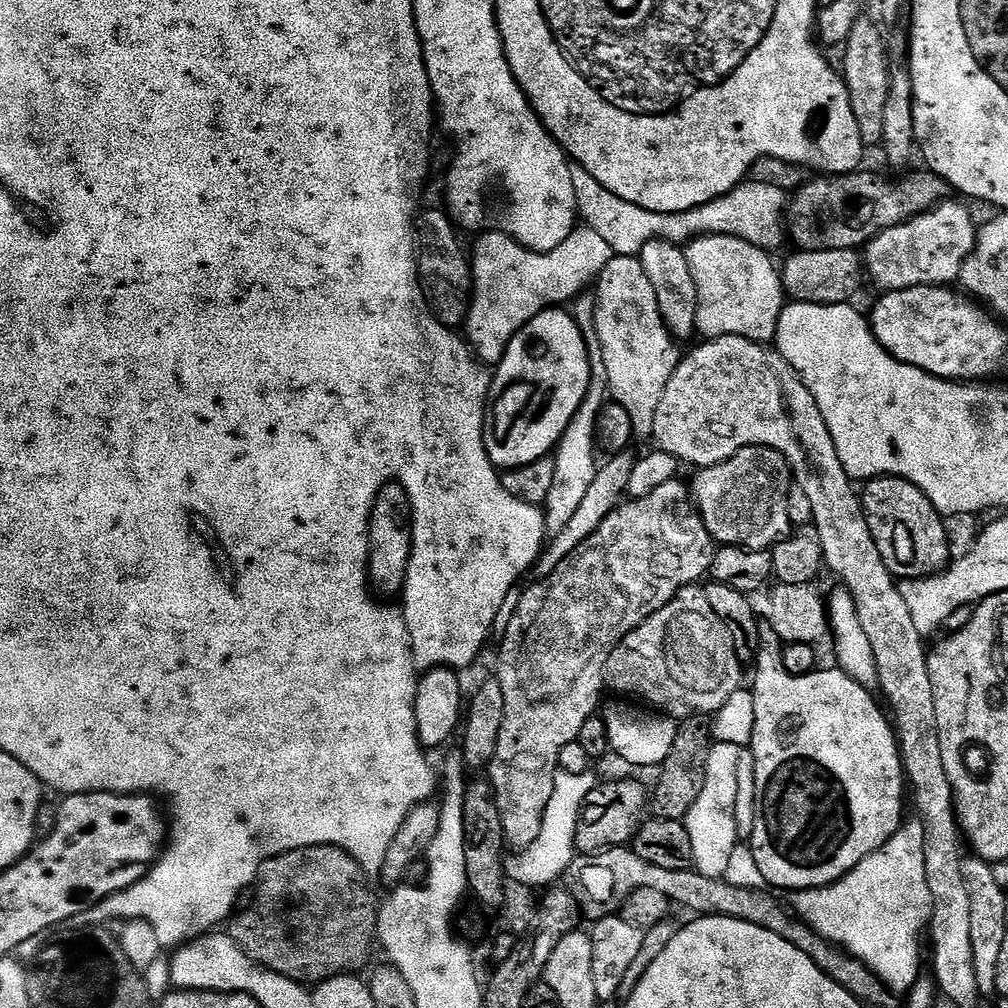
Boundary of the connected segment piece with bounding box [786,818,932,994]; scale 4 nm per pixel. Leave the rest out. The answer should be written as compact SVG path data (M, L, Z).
M912 818L907 822L901 823L900 829L889 838L884 845L879 848L874 854L867 856L862 862L858 862L858 866L854 866L854 870L850 870L841 880L836 881L835 884L829 884L826 888L810 888L807 890L792 890L787 893L788 900L786 904L789 909L807 927L815 930L817 936L822 940L827 940L829 944L843 950L847 955L860 961L864 967L873 972L882 983L886 985L893 993L904 994L909 988L916 985L916 981L921 979L922 972L920 972L920 935L925 935L926 925L932 918L932 895L928 889L928 882L926 880L926 866L924 865L924 831L920 825L919 819Z

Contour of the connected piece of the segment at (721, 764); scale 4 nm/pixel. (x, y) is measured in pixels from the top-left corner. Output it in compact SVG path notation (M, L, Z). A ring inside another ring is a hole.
M713 743L710 758L706 758L706 782L698 802L690 806L690 814L684 817L684 829L690 834L692 863L695 871L706 878L715 880L727 877L728 867L732 864L732 855L736 852L736 839L740 828L736 825L736 803L740 800L742 778L738 774L738 758L741 748L733 744Z

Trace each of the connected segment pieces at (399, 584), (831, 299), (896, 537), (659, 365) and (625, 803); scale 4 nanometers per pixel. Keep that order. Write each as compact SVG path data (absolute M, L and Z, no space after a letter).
M385 482L382 490L378 490L368 523L368 579L371 587L381 597L399 597L403 593L411 553L412 507L410 498L399 482Z
M829 246L819 252L798 250L798 253L782 264L785 297L798 304L849 303L853 299L851 296L859 290L860 283L865 283L866 269L861 253L855 247L840 247Z
M876 476L862 488L862 503L874 546L882 554L882 562L900 580L923 580L944 571L950 563L948 532L944 529L945 517L914 486L901 476Z
M613 255L611 262L604 267L599 280L594 285L594 297L596 299L594 326L602 344L611 399L620 404L622 410L626 410L626 414L630 416L633 437L637 441L644 439L647 441L654 430L654 414L658 410L658 402L662 402L662 394L666 394L666 382L670 382L674 370L681 362L681 345L662 318L654 286L650 278L646 278L646 270L639 256Z
M612 780L609 784L597 783L590 794L586 794L580 807L580 817L576 827L575 851L580 854L595 854L608 848L627 845L636 835L646 816L650 796L636 780Z

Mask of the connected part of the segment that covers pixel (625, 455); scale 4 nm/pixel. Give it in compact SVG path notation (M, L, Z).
M631 451L615 453L608 461L601 463L596 470L596 477L591 483L590 490L587 491L583 501L579 504L575 515L571 517L571 521L563 527L562 532L557 536L551 537L547 542L548 549L540 556L540 561L536 564L536 576L543 578L549 576L561 562L570 554L574 554L574 550L578 550L578 546L582 546L582 542L586 542L586 538L590 538L590 534L594 534L594 530L598 530L598 526L607 518L615 508L620 507L625 499L628 487L630 486L630 476L634 474L634 466L637 457L631 456Z

